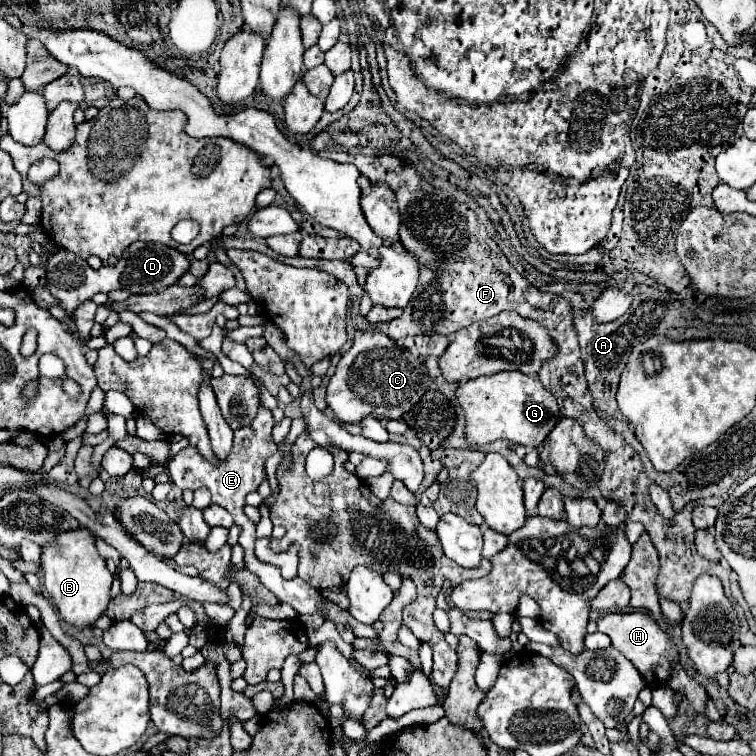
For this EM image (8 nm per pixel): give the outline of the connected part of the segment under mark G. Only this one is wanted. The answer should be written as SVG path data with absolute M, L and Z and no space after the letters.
M498 372L462 382L456 398L466 414L466 436L470 444L488 444L506 438L514 444L538 448L560 420L556 398L540 386L540 380L520 372Z

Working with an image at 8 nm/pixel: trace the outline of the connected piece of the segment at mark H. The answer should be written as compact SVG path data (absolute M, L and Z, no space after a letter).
M608 612L598 618L598 630L610 636L612 646L618 648L626 658L634 662L636 668L640 668L640 674L648 682L648 686L664 684L670 676L670 662L678 658L676 646L668 640L668 636L660 630L660 626L642 612L630 612L630 614L618 614L618 612Z

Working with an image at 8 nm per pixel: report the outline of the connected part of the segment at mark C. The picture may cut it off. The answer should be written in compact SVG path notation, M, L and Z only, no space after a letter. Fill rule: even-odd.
M356 330L352 348L342 354L336 374L330 378L326 402L340 422L358 424L366 416L374 416L378 420L398 420L422 400L430 382L434 380L428 376L422 358L396 346L396 342L384 332ZM384 404L388 404L388 408L384 408Z

